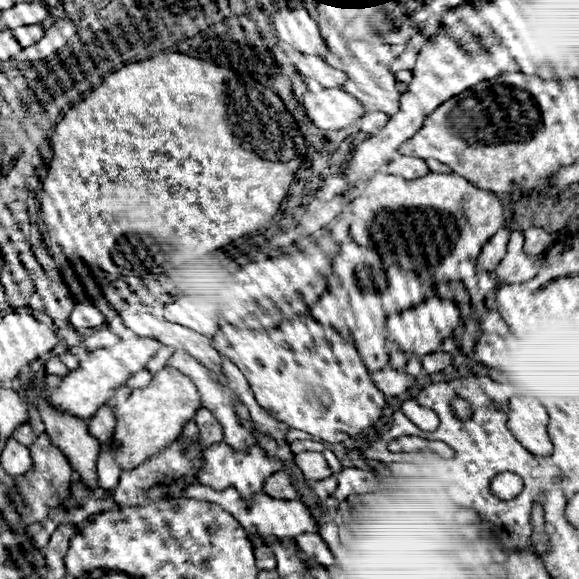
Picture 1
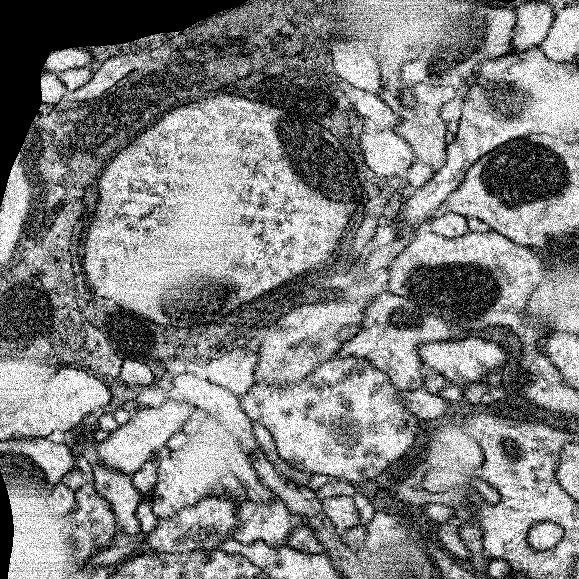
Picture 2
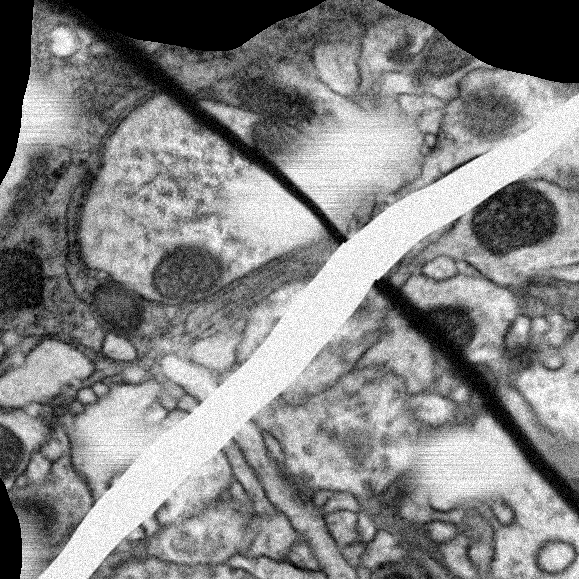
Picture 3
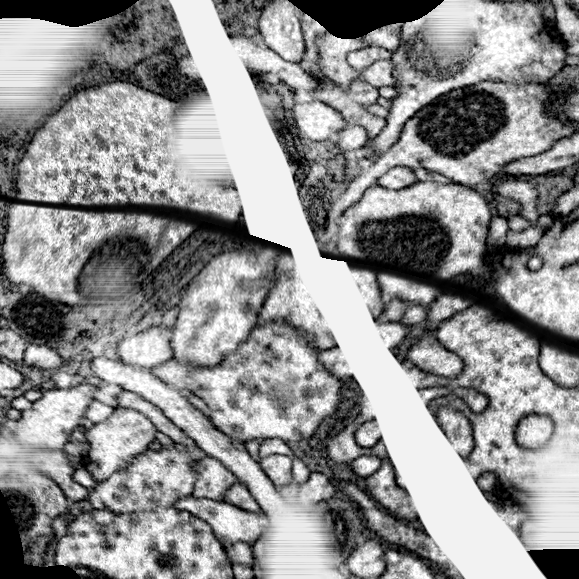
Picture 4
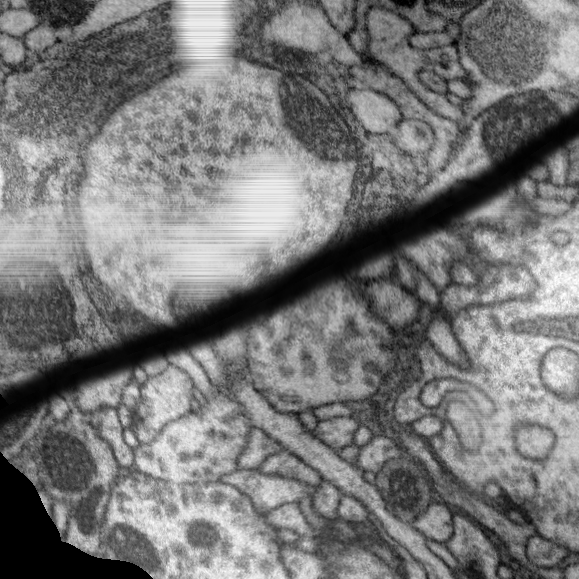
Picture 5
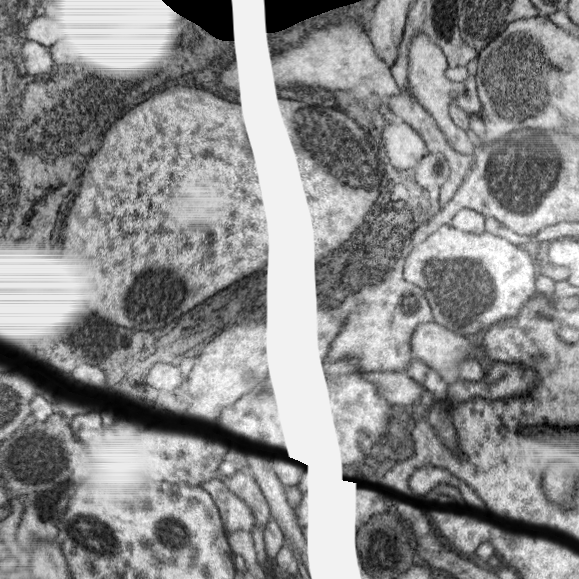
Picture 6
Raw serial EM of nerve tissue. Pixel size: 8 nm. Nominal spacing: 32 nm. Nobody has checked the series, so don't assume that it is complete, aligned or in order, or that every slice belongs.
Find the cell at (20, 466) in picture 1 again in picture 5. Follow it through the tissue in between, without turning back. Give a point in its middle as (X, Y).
(59, 408)

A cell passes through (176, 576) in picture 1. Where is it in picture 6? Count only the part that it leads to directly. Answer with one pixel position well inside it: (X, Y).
(145, 553)

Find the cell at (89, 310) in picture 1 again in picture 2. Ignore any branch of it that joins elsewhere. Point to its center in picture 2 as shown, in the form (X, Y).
(135, 373)

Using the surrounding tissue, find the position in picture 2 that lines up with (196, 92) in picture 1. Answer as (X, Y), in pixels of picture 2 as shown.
(253, 131)

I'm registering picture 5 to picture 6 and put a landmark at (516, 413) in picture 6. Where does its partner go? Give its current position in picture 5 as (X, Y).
(511, 312)

